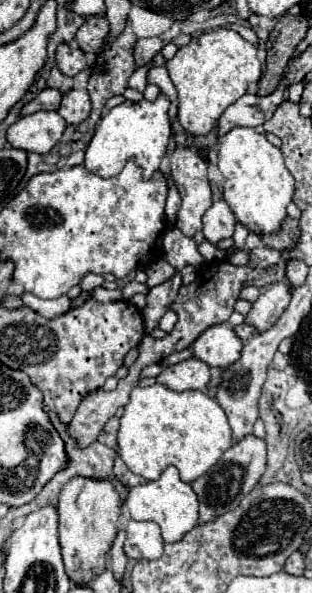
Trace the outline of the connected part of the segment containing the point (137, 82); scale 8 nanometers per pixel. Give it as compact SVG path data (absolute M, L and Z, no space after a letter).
M143 65L143 67L139 67L139 69L129 77L127 87L137 89L137 91L145 91L145 85L147 85L147 69L149 69L149 67L151 67L151 65Z

